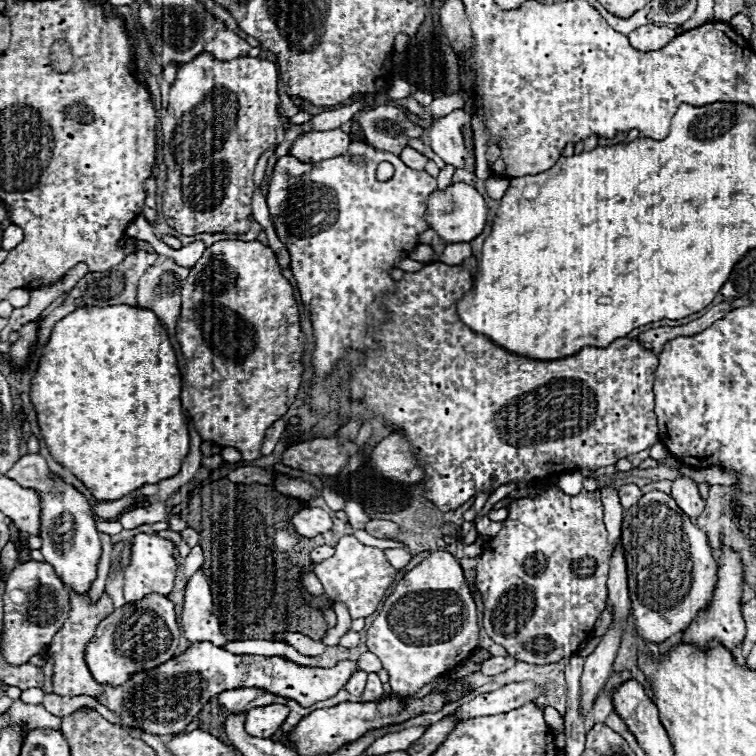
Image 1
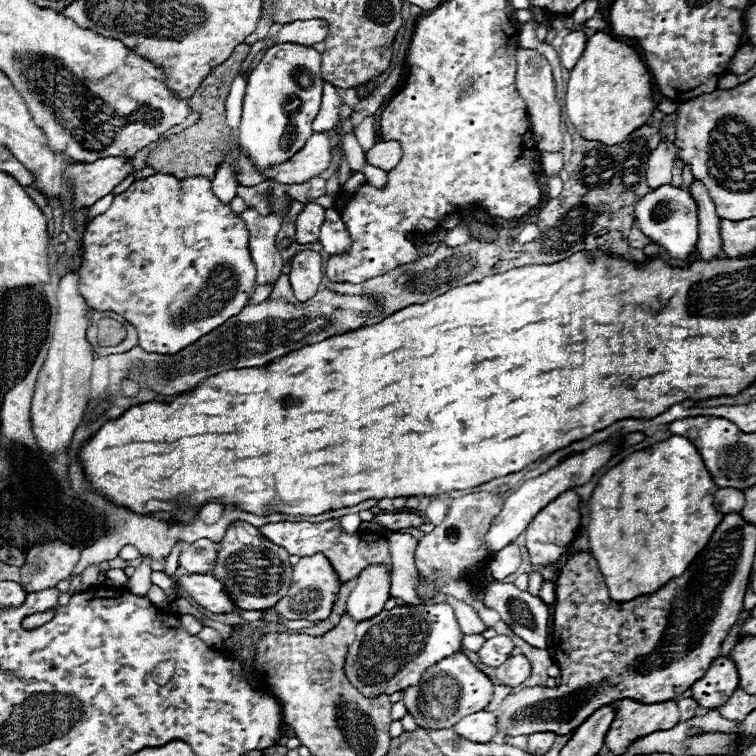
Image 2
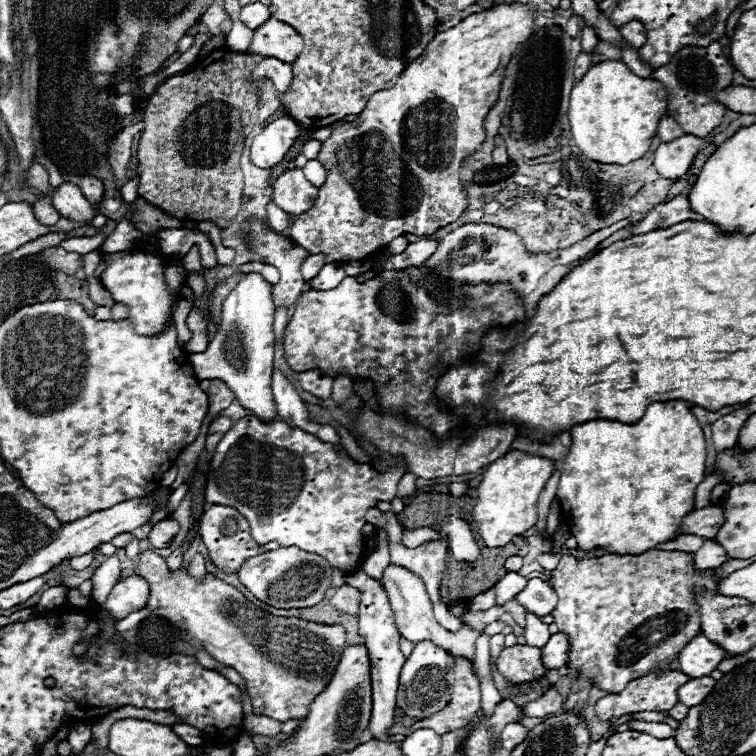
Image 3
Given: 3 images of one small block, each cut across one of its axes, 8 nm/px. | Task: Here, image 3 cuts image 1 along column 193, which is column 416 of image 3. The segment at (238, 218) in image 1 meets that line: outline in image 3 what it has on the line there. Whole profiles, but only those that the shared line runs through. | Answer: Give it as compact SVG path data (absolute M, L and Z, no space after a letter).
M500 4L500 6L494 6L490 10L484 10L480 14L470 14L466 16L464 20L458 22L458 26L454 28L448 28L446 32L438 32L434 36L434 40L426 46L424 54L420 58L416 58L396 80L394 88L390 90L382 90L382 92L376 92L364 112L358 114L358 120L356 120L356 126L354 122L346 122L346 124L340 124L332 130L330 138L326 142L322 142L322 148L320 148L320 154L318 154L318 160L324 164L326 168L326 184L320 188L318 192L318 198L314 202L314 206L300 214L292 226L290 226L290 238L300 244L302 248L306 248L310 254L324 254L326 256L326 262L350 262L350 260L362 260L366 258L368 254L376 252L378 248L390 244L394 238L402 236L402 234L416 234L416 236L428 236L428 234L434 234L438 228L454 222L456 218L460 218L460 214L464 212L468 200L466 200L466 192L462 190L462 184L460 184L460 178L458 178L458 170L460 170L460 162L464 158L468 158L474 150L478 150L482 146L482 142L486 140L486 134L484 134L484 118L486 114L490 112L490 108L494 106L494 102L498 100L498 92L500 92L500 86L502 86L502 80L504 80L504 72L506 72L506 66L512 58L512 52L518 48L520 42L524 42L530 34L532 34L532 22L534 18L534 8L532 6L520 6L520 4Z

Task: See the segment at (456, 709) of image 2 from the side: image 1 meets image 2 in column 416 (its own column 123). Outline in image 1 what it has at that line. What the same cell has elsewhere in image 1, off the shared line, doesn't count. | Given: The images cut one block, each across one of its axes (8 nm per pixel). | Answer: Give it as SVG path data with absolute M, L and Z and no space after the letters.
M194 642L180 656L174 656L152 670L136 672L120 686L104 684L104 694L100 694L96 702L116 712L124 724L164 736L182 732L198 716L202 706L224 690L256 686L272 694L292 698L300 706L312 706L336 696L356 670L356 660L340 660L332 668L308 668L280 656L230 654L210 642Z

